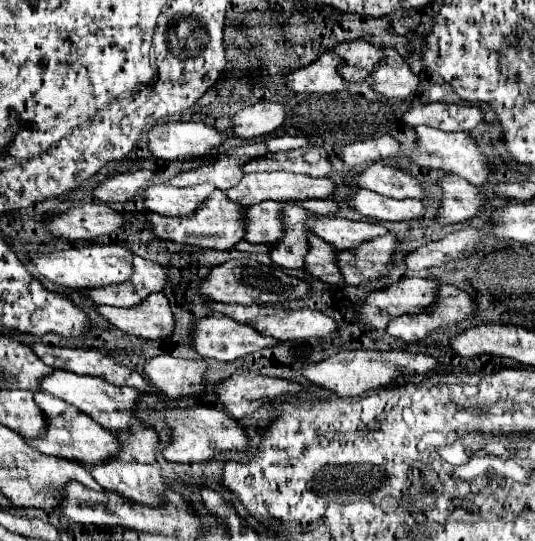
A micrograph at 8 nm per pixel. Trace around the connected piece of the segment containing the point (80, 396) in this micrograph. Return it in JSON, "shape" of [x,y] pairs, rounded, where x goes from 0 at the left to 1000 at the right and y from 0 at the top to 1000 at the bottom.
{"shape":[[[101,682],[93,693],[75,701],[75,723],[105,730],[108,738],[120,738],[123,745],[135,745],[150,760],[157,760],[164,771],[172,771],[179,782],[191,789],[206,793],[209,789],[243,789],[250,774],[239,771],[243,756],[254,756],[254,745],[262,745],[262,723],[247,715],[221,715],[209,712],[187,697],[168,697],[168,693],[146,693],[138,686],[123,682]]]}

